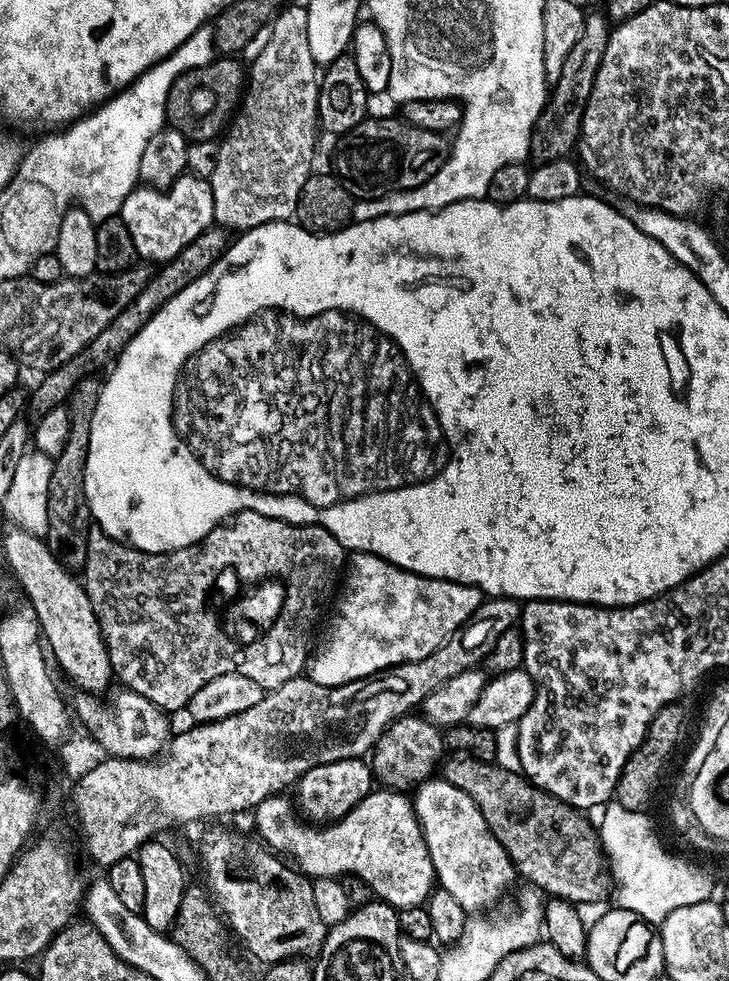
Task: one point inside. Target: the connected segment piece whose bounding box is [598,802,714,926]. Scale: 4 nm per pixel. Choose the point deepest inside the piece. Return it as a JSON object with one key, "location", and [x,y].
{"location":[650,882]}

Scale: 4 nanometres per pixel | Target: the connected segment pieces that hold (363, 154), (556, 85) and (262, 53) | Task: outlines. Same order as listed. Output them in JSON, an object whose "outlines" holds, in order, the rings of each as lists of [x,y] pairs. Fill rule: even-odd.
{"outlines":[[[[365,118],[361,124],[354,126],[347,134],[335,141],[336,149],[332,152],[331,171],[346,186],[346,190],[356,200],[373,200],[403,188],[422,186],[426,178],[434,178],[448,157],[450,140],[443,132],[422,130],[418,126],[406,123],[402,118],[396,120],[372,120]]],[[[589,11],[585,15],[582,35],[578,37],[578,42],[574,42],[574,50],[570,50],[570,55],[562,66],[562,74],[551,85],[548,103],[534,122],[528,147],[533,161],[545,164],[551,160],[571,157],[579,145],[586,102],[590,102],[590,94],[594,90],[594,78],[598,74],[598,66],[602,66],[602,54],[606,54],[609,31],[610,21],[606,15],[599,11],[598,13]]],[[[303,3],[292,4],[289,8],[281,7],[275,13],[274,19],[268,28],[268,41],[266,46],[262,46],[255,53],[257,56],[252,60],[252,68],[246,72],[246,87],[242,93],[242,99],[238,105],[238,111],[233,115],[222,139],[219,141],[218,162],[216,163],[214,174],[210,178],[212,186],[212,197],[214,198],[214,221],[217,225],[229,230],[247,230],[257,228],[263,224],[272,224],[276,220],[291,221],[296,214],[298,206],[298,194],[306,182],[306,178],[313,171],[312,155],[316,152],[316,136],[318,137],[318,121],[316,118],[316,99],[320,93],[318,83],[318,65],[310,55],[310,41],[306,35],[306,14],[307,7]]]]}

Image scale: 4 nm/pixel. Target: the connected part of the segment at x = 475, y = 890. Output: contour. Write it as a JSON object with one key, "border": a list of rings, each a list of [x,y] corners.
{"border":[[[443,778],[425,780],[419,785],[414,792],[414,807],[439,887],[446,889],[465,912],[483,913],[487,904],[494,903],[511,886],[518,873],[490,826],[486,826],[482,810],[461,788]]]}

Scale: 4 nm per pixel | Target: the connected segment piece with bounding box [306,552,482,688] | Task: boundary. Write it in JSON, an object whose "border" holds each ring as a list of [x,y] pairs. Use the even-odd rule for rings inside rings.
{"border":[[[352,552],[342,569],[324,641],[315,645],[306,665],[307,679],[337,688],[397,664],[425,660],[472,619],[481,603],[479,588],[407,572],[369,552]]]}

